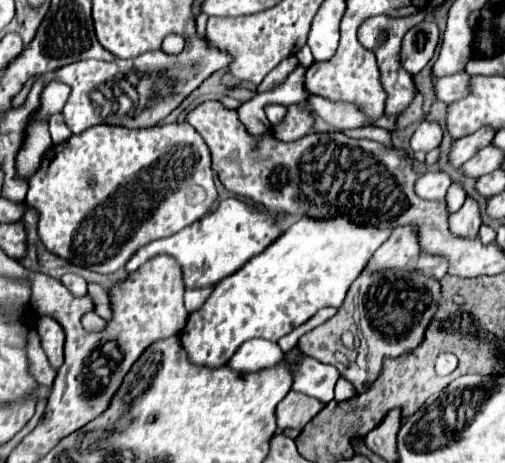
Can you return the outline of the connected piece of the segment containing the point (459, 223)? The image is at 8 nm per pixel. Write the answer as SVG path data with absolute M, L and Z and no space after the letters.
M467 199L465 205L449 215L449 231L455 237L477 237L477 231L481 227L481 215L479 215L479 205L473 199Z

